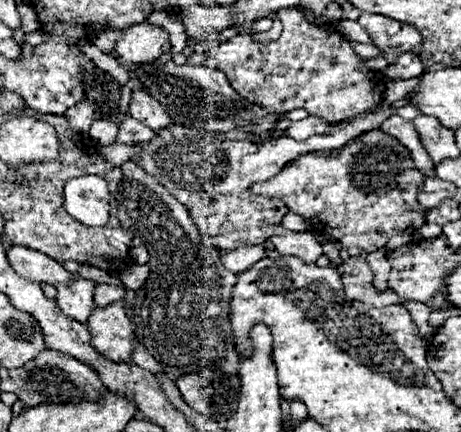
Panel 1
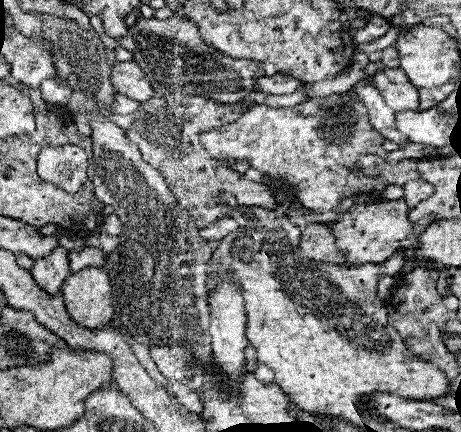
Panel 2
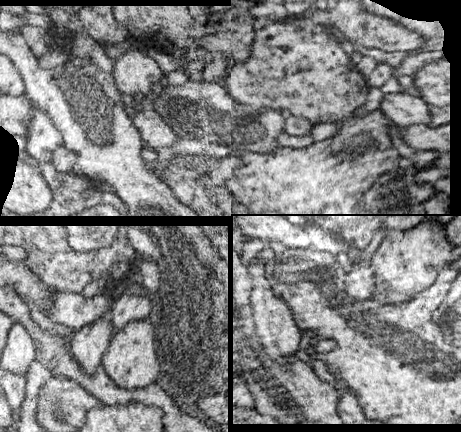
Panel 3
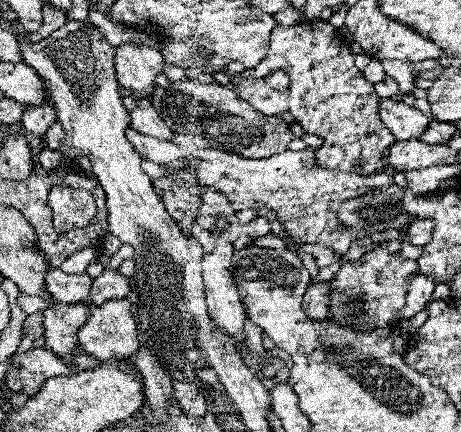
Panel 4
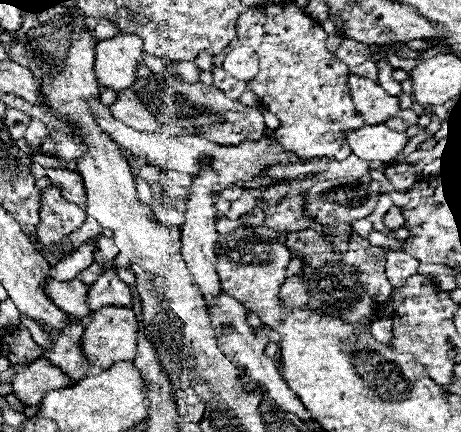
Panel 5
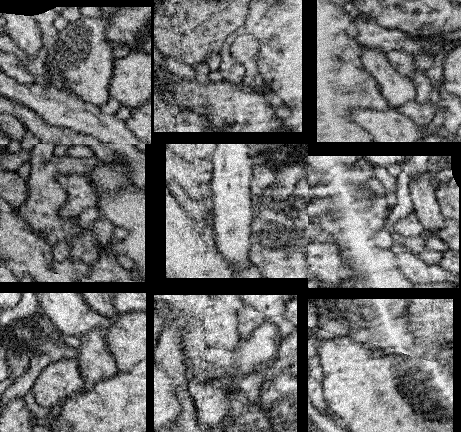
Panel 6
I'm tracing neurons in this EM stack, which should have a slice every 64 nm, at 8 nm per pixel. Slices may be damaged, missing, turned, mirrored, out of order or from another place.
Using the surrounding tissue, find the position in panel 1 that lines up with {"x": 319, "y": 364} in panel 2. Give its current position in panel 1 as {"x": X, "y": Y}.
{"x": 349, "y": 390}

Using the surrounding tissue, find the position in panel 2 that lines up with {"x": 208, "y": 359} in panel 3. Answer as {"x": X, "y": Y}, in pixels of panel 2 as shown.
{"x": 165, "y": 313}

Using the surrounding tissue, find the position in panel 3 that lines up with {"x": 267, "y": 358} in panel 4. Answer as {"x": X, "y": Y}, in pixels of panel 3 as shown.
{"x": 314, "y": 343}

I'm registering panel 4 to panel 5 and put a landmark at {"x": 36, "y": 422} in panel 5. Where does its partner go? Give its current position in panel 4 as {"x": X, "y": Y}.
{"x": 31, "y": 411}

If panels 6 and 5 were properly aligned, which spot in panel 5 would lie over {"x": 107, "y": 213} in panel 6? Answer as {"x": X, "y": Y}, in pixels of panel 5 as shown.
{"x": 98, "y": 213}

